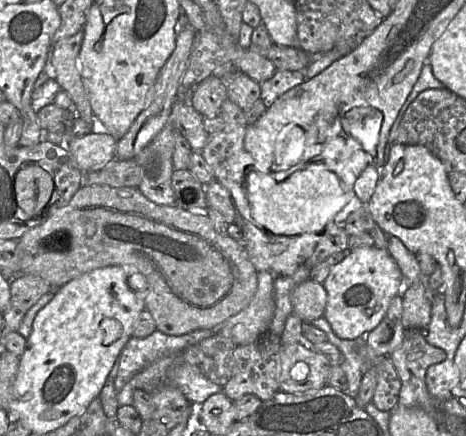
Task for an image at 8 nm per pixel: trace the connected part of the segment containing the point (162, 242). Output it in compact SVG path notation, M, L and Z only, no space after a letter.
M83 185L75 193L68 205L57 210L43 223L29 229L18 240L18 243L23 249L33 255L33 261L27 267L24 274L38 275L44 280L48 281L55 289L58 289L74 278L95 269L114 265L132 266L136 268L138 272L143 275L147 283L145 309L147 309L153 316L157 330L171 336L180 336L199 329L214 329L230 317L235 316L245 309L255 296L258 288L259 272L251 262L242 242L231 238L229 235L221 235L216 232L210 219L206 215L206 211L203 214L195 214L184 210L177 205L168 206L156 204L145 197L138 190L138 188L112 187L109 185Z

